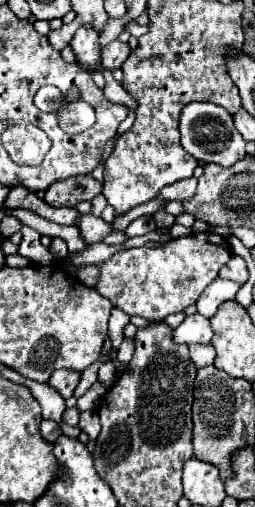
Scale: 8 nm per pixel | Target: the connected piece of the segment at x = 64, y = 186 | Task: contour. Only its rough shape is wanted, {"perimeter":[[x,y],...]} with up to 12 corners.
{"perimeter":[[93,176],[61,180],[45,192],[53,208],[75,208],[101,194]]}

